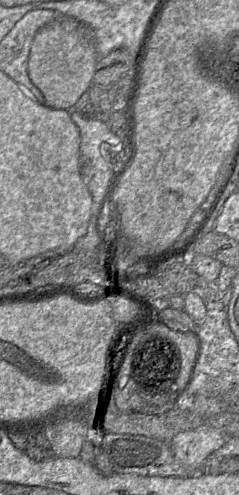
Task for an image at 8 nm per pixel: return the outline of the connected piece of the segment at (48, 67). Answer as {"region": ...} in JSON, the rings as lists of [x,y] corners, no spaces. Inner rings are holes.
{"region":[[[61,16],[36,33],[27,71],[32,83],[42,93],[44,105],[52,109],[69,109],[93,84],[97,62],[98,52],[92,30],[74,18]]]}

